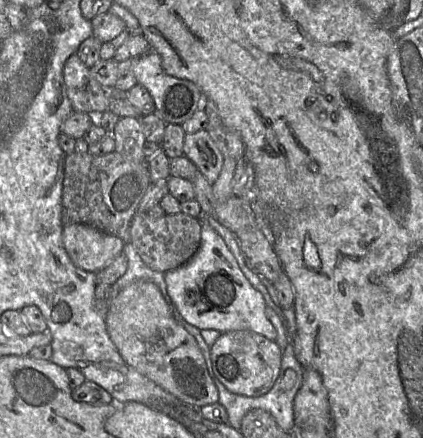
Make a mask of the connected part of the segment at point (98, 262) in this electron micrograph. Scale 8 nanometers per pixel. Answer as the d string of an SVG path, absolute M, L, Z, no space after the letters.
M85 224L65 226L62 240L74 265L93 273L111 264L123 252L125 245L120 238Z

